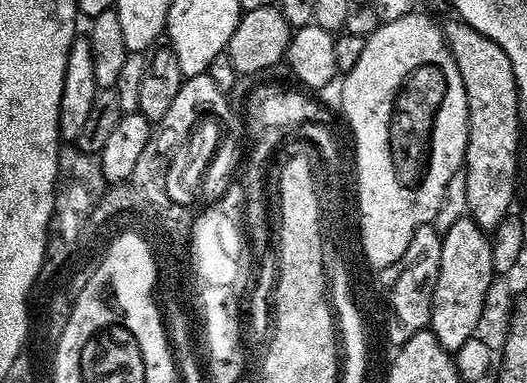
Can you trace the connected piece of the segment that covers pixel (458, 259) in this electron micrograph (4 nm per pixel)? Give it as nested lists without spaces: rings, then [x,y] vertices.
[[[465,216],[447,233],[442,234],[441,271],[437,275],[437,287],[433,291],[430,331],[449,351],[475,336],[475,328],[482,315],[482,305],[490,289],[495,268],[491,258],[491,242],[488,234],[477,227],[477,223]]]

